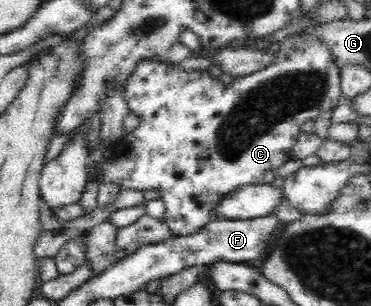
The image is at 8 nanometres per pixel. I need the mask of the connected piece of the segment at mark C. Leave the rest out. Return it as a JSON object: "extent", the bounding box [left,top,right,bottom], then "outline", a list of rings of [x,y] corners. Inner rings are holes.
{"extent":[86,22,342,237],"outline":[[[310,22],[309,28],[305,28],[302,31],[295,32],[280,42],[280,48],[277,52],[274,52],[274,57],[259,70],[252,73],[234,77],[230,82],[225,82],[223,79],[213,78],[204,70],[192,70],[185,72],[183,68],[179,68],[179,65],[173,66],[172,62],[161,62],[159,60],[153,61],[141,61],[137,63],[137,66],[132,70],[132,73],[124,80],[124,99],[128,104],[128,109],[135,116],[139,117],[140,124],[127,133],[118,147],[114,150],[113,155],[110,158],[106,158],[99,165],[94,165],[94,161],[90,159],[87,161],[86,173],[88,177],[89,168],[92,168],[90,174],[90,180],[96,182],[96,186],[101,184],[115,184],[119,188],[120,192],[123,190],[159,190],[161,193],[161,199],[163,200],[166,211],[164,213],[164,219],[167,221],[169,228],[173,231],[175,237],[187,236],[191,234],[197,234],[197,230],[201,229],[201,226],[207,226],[209,222],[215,221],[219,217],[217,213],[217,206],[221,204],[223,198],[227,198],[229,194],[232,194],[241,188],[241,186],[249,184],[271,184],[277,177],[281,166],[285,163],[289,163],[292,160],[292,148],[297,142],[301,134],[301,126],[307,121],[315,121],[315,118],[321,114],[321,112],[329,112],[329,110],[335,109],[337,104],[342,99],[342,92],[340,87],[341,80],[341,65],[331,53],[329,45],[323,43],[323,39],[319,39],[313,30],[321,29],[321,22]]]}

